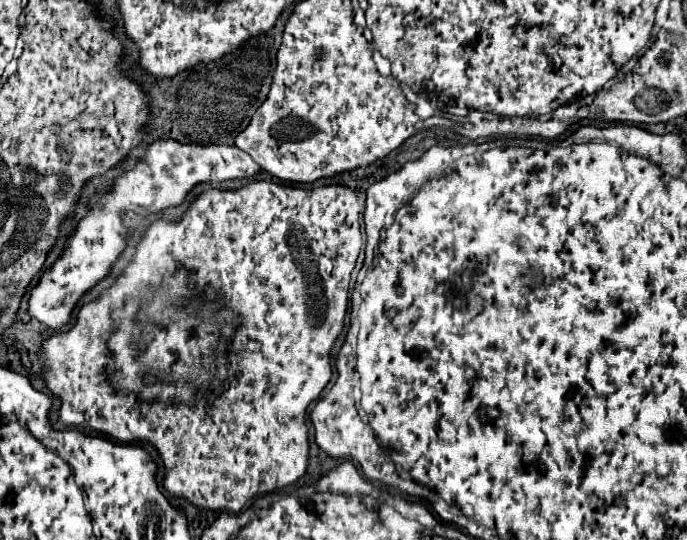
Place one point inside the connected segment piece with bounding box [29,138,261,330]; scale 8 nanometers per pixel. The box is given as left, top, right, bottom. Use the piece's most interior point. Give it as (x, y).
(170, 171)

